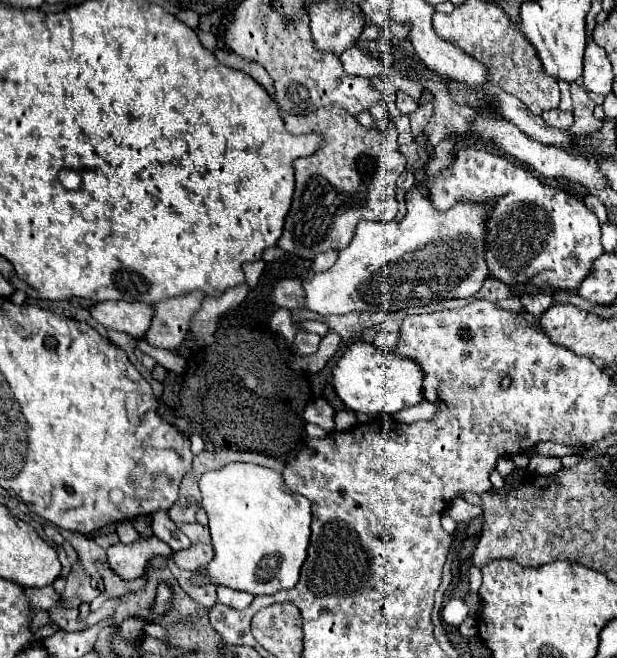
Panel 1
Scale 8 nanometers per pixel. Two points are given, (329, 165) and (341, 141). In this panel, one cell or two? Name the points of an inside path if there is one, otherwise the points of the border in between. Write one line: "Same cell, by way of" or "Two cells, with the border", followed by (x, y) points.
Same cell, by way of (328, 154)

